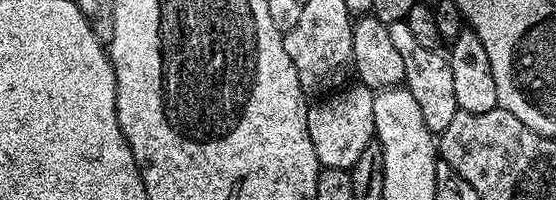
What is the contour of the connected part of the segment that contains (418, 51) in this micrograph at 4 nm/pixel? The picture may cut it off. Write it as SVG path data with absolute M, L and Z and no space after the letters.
M405 20L389 23L392 45L400 51L404 60L404 86L412 92L416 104L420 104L420 116L431 134L441 136L448 124L456 121L460 111L456 104L456 84L452 84L451 59L438 50L422 47L412 36Z

